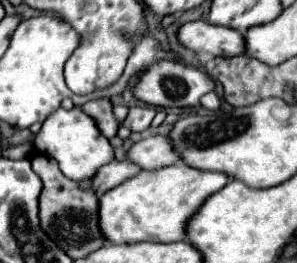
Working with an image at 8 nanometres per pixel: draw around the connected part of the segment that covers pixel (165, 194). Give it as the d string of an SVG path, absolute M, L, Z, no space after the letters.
M184 163L164 169L140 171L116 189L100 197L100 227L110 243L172 243L186 237L186 225L204 205L204 199L230 183L230 175L216 171L200 171Z

